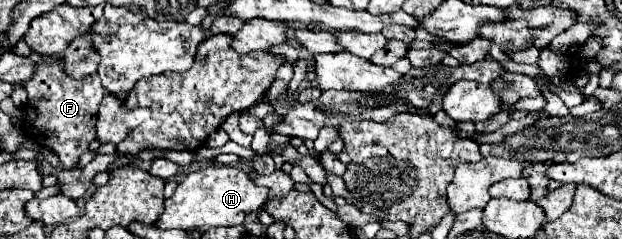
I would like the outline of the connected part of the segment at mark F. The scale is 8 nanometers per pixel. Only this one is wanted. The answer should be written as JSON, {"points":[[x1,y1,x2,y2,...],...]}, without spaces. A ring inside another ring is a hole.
{"points":[[63,60,57,64,37,64,37,74,25,82,29,100,23,108,23,132,29,140,51,150,59,158,61,166,69,170,95,140,95,116,97,106,105,96,105,88,101,86,101,78,97,78,97,74,83,80,65,76,61,62]]}

